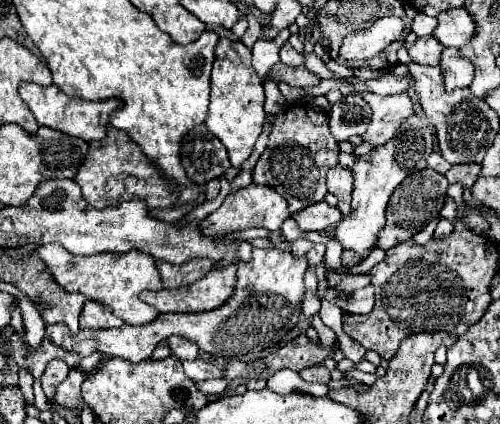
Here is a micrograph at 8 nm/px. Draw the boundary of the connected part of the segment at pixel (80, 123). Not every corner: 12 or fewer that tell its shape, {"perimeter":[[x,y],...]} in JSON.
{"perimeter":[[21,84],[41,126],[87,142],[105,138],[123,102],[89,102],[55,84]]}

